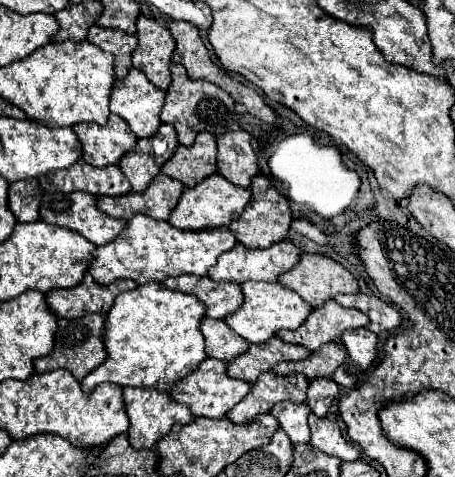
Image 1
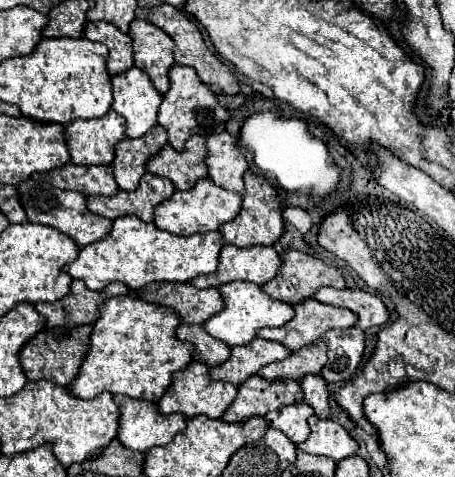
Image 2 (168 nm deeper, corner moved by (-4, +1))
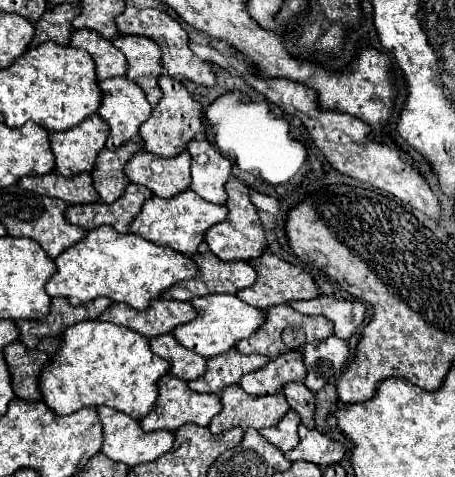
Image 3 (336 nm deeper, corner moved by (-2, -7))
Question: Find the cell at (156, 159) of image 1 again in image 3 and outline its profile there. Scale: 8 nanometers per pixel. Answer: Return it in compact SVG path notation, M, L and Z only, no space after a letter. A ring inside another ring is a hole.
M133 142L128 145L124 144L124 150L121 147L117 150L108 150L104 148L98 154L96 166L92 170L92 180L94 180L94 188L100 194L100 200L106 204L112 204L114 200L118 200L126 186L130 184L128 176L124 174L124 167L127 161L132 157L125 157L127 154L127 147L136 145Z

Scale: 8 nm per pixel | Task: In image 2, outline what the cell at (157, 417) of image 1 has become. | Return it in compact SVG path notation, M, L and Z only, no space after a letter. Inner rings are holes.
M116 394L114 402L116 402L118 410L120 410L120 426L118 426L116 440L120 440L120 444L124 448L138 450L138 452L148 452L154 446L166 446L186 426L186 416L184 414L168 414L168 416L164 416L164 414L158 412L156 404L152 404L152 402L126 398L122 394Z

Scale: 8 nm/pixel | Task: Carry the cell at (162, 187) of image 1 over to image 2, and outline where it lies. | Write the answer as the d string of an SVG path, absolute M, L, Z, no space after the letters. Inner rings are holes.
M144 174L140 186L134 192L118 192L114 196L88 196L86 208L92 214L114 220L118 216L136 214L140 220L150 222L154 206L168 200L174 192L174 184L166 178Z

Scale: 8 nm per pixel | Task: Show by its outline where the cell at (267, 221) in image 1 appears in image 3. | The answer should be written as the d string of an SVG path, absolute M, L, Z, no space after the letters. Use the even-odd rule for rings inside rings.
M232 178L230 182L226 182L226 192L228 192L228 218L220 224L216 224L208 234L206 234L206 242L210 246L210 250L224 262L232 262L232 260L254 260L258 256L262 256L268 248L266 236L264 236L264 226L260 222L258 210L254 208L252 200L250 200L250 188L238 180Z

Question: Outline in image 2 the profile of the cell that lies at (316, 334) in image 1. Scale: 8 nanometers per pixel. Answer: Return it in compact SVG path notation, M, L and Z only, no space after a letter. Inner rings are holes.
M302 300L302 304L294 304L294 318L290 320L290 324L282 326L282 328L262 328L262 332L258 332L258 338L266 338L266 340L274 340L280 342L282 346L286 346L290 352L300 350L306 344L312 344L314 340L320 340L330 328L350 328L356 322L354 312L346 310L346 308L334 308L334 306L326 306L320 304L316 300Z

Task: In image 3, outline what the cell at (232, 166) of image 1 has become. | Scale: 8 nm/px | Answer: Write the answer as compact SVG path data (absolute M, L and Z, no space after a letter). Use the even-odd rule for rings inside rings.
M192 140L188 144L192 154L192 184L190 188L206 202L224 204L228 200L224 184L232 176L232 162L208 140Z

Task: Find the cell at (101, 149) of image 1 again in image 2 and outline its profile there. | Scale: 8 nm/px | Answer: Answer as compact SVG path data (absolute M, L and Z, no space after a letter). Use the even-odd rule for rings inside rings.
M110 110L102 118L74 120L64 126L64 138L72 164L96 166L114 160L114 146L124 138L126 124L120 114Z

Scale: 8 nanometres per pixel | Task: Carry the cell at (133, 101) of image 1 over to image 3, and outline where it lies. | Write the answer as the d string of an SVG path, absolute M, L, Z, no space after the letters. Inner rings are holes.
M128 76L108 78L100 82L100 88L104 98L98 114L110 124L106 148L116 150L130 138L138 136L140 126L152 114L152 106L140 86L134 84Z

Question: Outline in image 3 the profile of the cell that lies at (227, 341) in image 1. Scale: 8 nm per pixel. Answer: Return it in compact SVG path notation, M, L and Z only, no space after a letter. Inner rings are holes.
M162 334L150 340L152 352L172 364L170 374L184 380L196 380L206 372L206 358L182 346L172 334Z

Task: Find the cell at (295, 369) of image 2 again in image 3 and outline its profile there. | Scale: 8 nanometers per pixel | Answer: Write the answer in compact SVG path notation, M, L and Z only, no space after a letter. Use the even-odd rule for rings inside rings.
M290 350L284 356L278 356L268 366L242 376L238 382L248 394L278 394L288 382L302 382L306 376L304 356L298 350Z

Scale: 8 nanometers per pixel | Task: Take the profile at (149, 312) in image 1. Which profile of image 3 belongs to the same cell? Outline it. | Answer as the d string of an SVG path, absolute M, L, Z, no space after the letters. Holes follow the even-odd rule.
M84 320L66 334L64 344L54 356L54 364L44 368L40 390L44 402L56 414L72 414L86 406L106 404L136 420L142 420L158 398L158 380L170 374L170 362L156 356L150 348L150 338L102 320Z

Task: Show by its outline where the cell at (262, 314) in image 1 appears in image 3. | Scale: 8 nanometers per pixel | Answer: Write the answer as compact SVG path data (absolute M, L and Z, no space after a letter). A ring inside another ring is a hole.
M208 294L202 298L194 298L192 306L198 310L198 318L178 326L172 334L176 340L180 340L180 344L202 354L204 358L214 358L214 356L220 356L224 352L236 348L238 340L252 336L256 332L256 328L260 328L266 322L264 310L244 304L234 294Z

